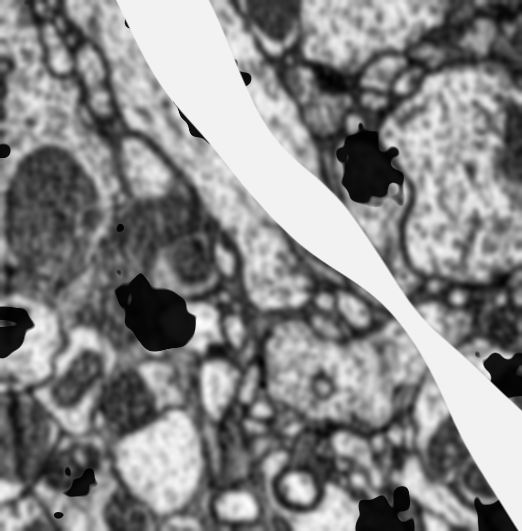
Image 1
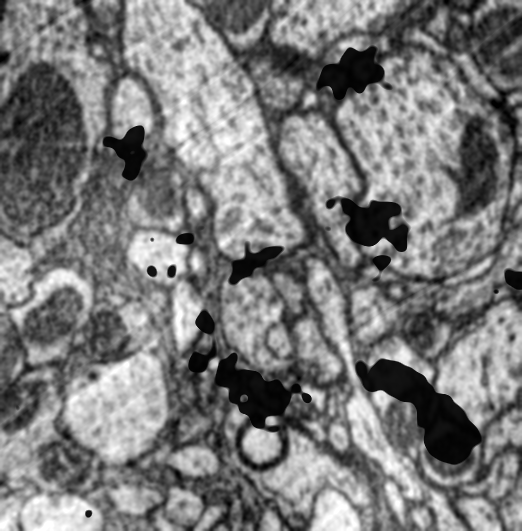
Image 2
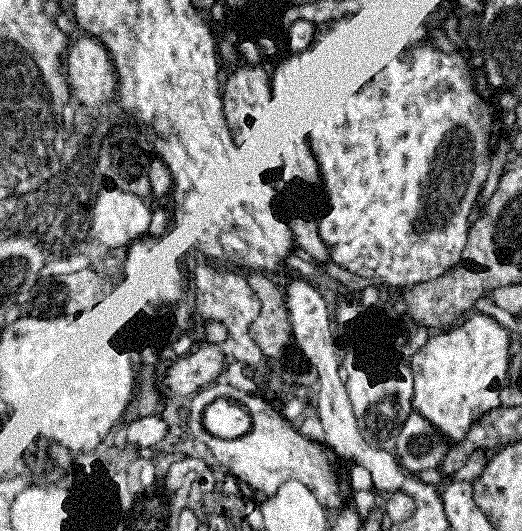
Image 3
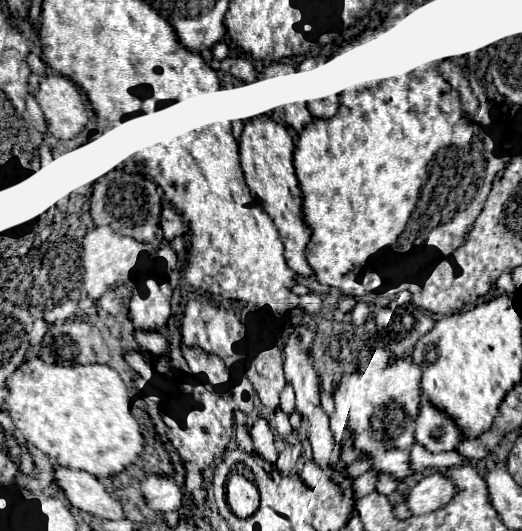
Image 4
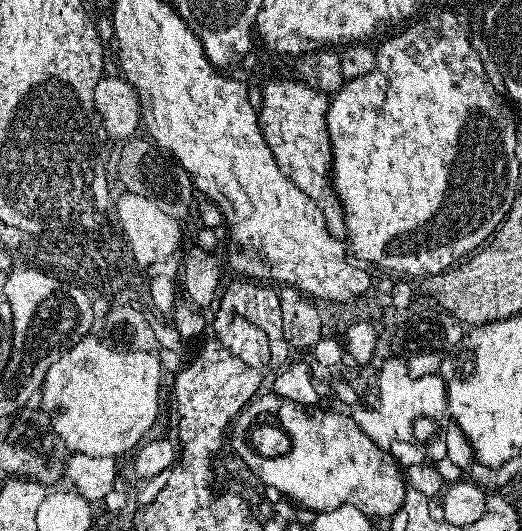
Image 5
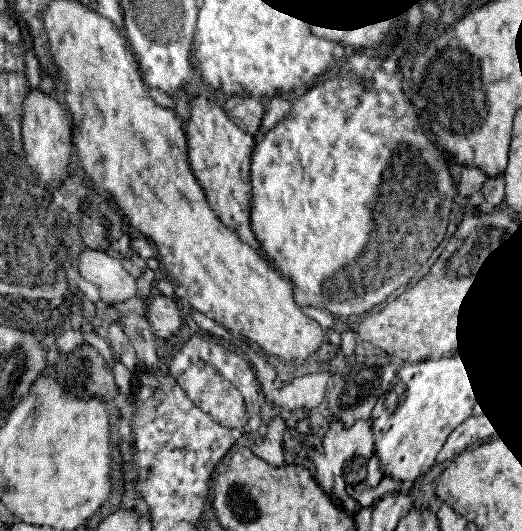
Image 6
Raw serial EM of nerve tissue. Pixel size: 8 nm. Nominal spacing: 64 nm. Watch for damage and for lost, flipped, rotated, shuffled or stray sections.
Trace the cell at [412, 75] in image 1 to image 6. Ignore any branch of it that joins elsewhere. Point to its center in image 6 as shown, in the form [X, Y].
[276, 108]

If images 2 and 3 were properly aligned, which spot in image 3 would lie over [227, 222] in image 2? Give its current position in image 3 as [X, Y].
[185, 199]

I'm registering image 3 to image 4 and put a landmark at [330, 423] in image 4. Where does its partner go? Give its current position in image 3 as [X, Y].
[341, 383]

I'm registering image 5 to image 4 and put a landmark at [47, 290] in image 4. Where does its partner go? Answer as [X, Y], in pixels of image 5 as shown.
[101, 266]

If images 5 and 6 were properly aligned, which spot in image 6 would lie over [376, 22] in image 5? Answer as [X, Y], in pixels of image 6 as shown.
[298, 72]

